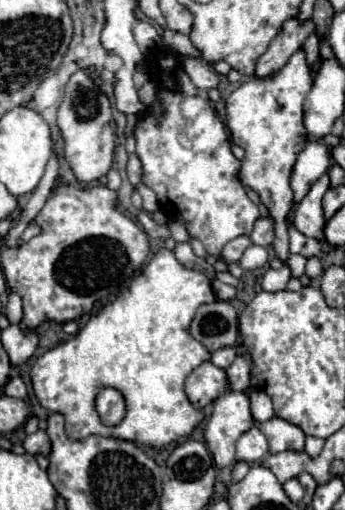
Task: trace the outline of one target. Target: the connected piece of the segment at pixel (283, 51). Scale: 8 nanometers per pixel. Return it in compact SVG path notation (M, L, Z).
M296 16L286 20L286 24L282 26L280 34L270 42L268 50L258 58L256 64L256 76L270 76L272 72L280 70L288 58L302 48L304 40L316 30L312 20L298 20Z

